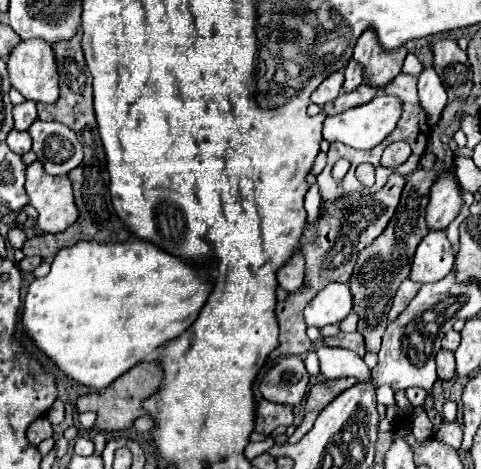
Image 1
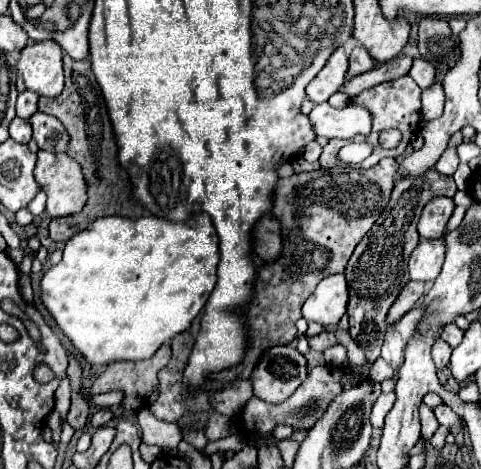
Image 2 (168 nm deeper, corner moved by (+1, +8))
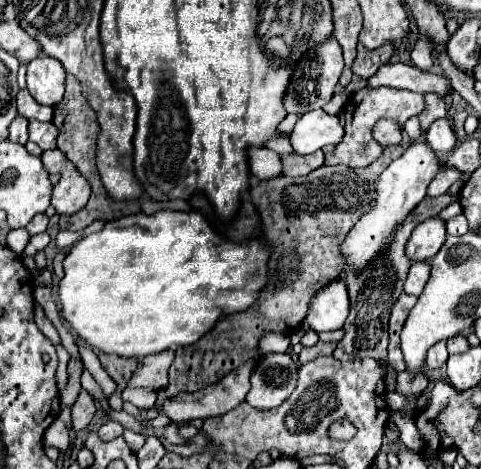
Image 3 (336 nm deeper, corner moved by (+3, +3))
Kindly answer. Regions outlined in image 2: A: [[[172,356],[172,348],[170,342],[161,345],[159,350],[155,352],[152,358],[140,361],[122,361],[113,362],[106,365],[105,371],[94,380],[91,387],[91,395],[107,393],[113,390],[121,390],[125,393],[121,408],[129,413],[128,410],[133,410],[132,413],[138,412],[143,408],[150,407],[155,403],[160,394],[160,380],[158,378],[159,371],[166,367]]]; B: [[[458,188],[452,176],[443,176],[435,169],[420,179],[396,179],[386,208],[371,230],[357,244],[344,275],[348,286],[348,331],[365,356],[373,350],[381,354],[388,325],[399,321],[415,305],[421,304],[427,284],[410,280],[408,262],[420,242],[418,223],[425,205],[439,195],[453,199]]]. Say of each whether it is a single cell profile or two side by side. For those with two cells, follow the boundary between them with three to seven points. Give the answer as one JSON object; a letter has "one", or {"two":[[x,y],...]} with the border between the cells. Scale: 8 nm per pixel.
{"A":"one","B":{"two":[[410,280],[400,290],[387,310],[385,320],[388,324]]}}

